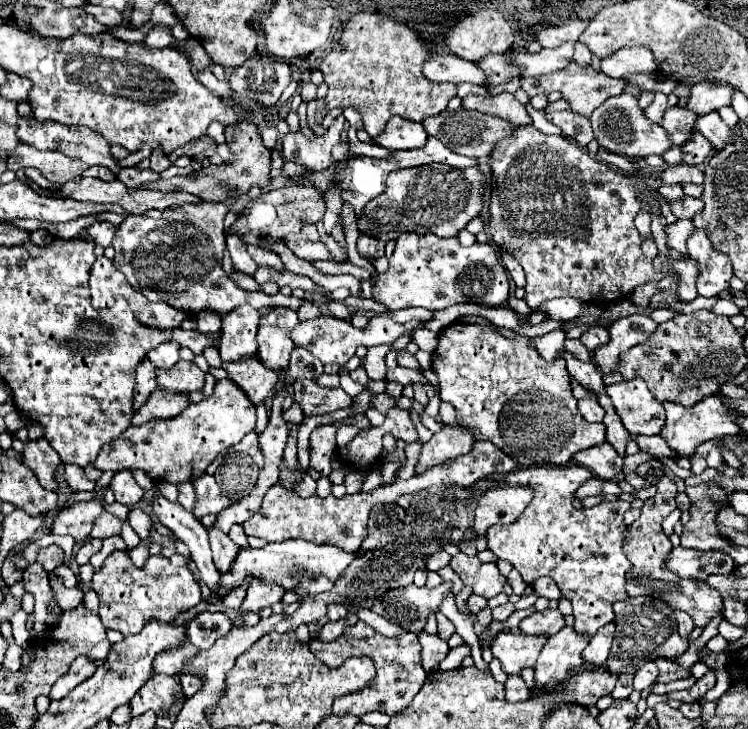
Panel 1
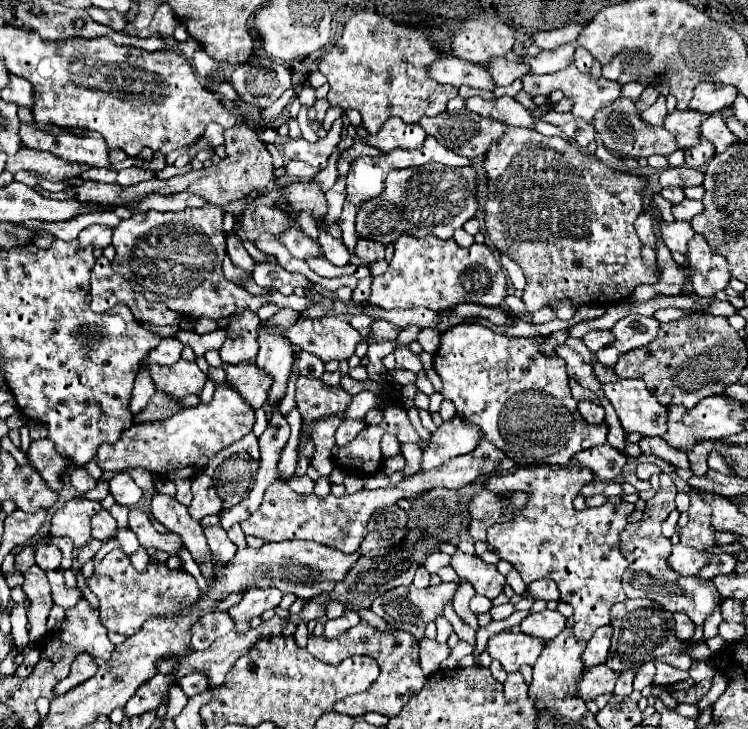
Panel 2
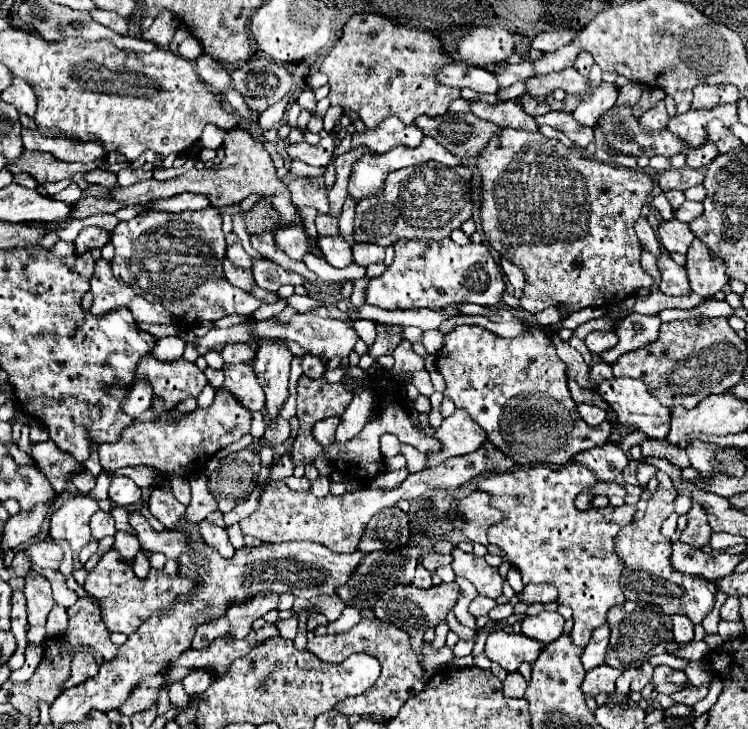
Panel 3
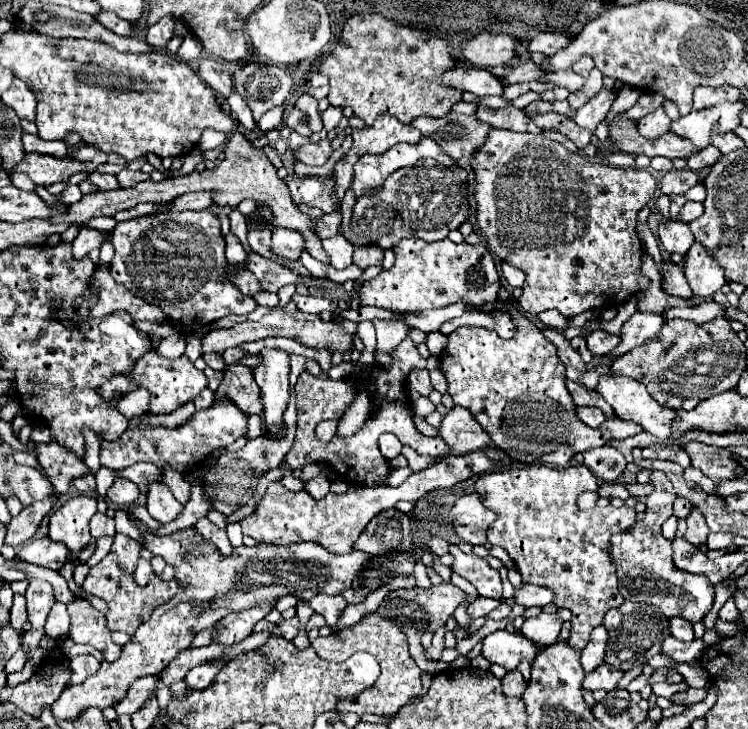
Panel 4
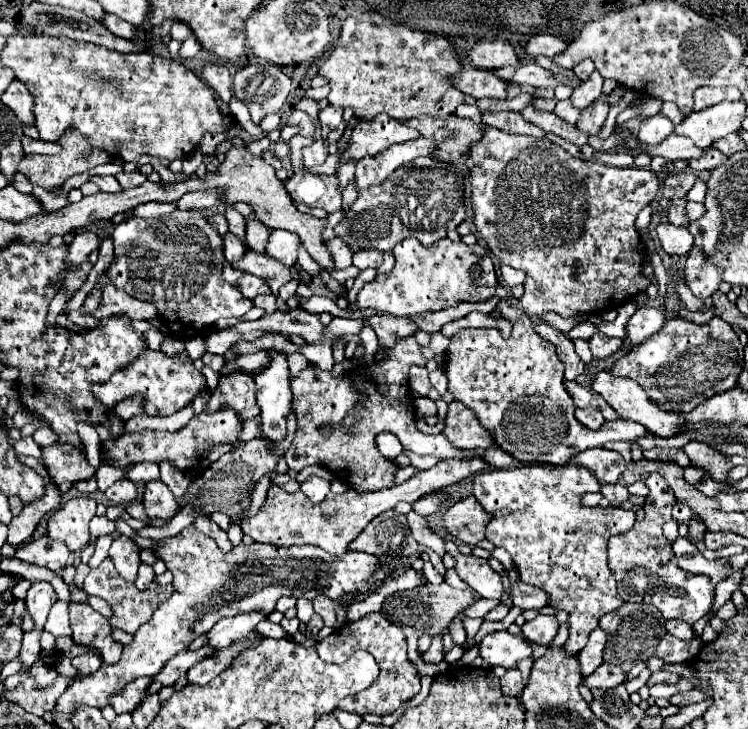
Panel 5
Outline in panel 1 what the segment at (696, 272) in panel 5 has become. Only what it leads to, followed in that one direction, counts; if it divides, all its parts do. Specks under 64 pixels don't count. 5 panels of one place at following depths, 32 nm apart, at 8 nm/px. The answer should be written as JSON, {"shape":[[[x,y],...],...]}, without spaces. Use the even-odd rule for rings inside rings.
{"shape":[[[694,230],[688,240],[688,258],[698,262],[700,276],[696,276],[696,290],[700,296],[718,296],[730,288],[732,266],[726,254],[718,252],[706,232]]]}

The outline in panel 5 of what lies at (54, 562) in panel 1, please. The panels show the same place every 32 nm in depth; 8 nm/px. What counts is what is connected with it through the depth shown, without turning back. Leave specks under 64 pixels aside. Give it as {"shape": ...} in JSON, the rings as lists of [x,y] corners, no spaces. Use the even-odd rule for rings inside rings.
{"shape":[[[42,536],[38,540],[30,540],[22,546],[18,546],[16,558],[36,564],[36,566],[50,568],[50,570],[60,570],[66,566],[66,562],[70,558],[70,550],[66,548],[66,544],[60,544],[58,540]]]}

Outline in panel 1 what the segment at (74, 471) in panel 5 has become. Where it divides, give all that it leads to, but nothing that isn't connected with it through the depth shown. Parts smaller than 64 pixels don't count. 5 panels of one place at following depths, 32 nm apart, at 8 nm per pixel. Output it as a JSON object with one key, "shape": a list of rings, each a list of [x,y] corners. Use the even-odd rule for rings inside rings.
{"shape":[[[40,438],[40,440],[26,444],[24,464],[36,472],[36,476],[44,488],[50,488],[54,492],[58,490],[54,472],[58,470],[58,466],[62,466],[62,460],[46,438]]]}

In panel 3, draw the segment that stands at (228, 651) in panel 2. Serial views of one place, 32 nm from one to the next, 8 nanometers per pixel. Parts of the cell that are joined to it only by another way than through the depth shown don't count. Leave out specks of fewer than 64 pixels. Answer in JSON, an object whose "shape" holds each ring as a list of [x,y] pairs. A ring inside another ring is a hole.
{"shape":[[[266,624],[262,630],[252,630],[246,638],[242,640],[224,640],[216,638],[208,648],[202,650],[184,650],[178,660],[170,664],[170,668],[164,672],[166,682],[176,682],[182,680],[190,670],[194,668],[212,668],[216,670],[216,676],[224,674],[226,668],[240,656],[246,656],[256,644],[262,644],[264,640],[272,638],[278,634],[276,624]]]}

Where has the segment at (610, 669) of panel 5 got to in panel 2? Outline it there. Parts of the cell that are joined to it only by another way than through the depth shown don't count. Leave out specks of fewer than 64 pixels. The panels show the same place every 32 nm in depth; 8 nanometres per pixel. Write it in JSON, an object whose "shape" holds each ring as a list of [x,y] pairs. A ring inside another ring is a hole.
{"shape":[[[600,664],[600,666],[586,670],[580,684],[578,684],[580,696],[584,700],[588,700],[588,698],[596,700],[596,696],[600,696],[600,694],[612,694],[614,682],[618,676],[620,676],[620,672],[610,670],[606,664]]]}

